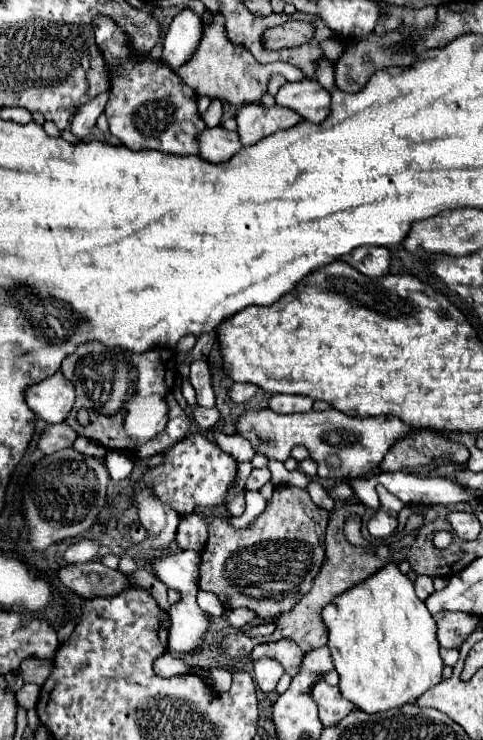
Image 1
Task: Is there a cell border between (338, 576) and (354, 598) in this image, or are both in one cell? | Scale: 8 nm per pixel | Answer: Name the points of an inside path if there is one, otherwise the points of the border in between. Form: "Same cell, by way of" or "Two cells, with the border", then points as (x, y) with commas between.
Two cells, with the border (325, 625), (321, 619), (321, 611), (329, 603), (332, 603), (337, 595), (368, 579), (376, 570), (381, 570), (381, 567)

